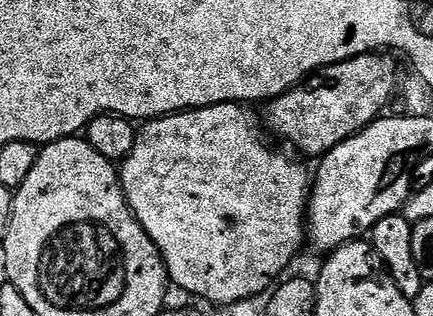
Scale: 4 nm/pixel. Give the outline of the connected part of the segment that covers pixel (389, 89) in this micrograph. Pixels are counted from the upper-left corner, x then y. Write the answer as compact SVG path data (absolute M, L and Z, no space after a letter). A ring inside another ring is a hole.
M374 52L324 66L316 78L294 86L264 107L263 122L268 133L290 142L298 155L324 157L331 148L369 126L386 111L385 106L399 86L397 62L393 58L396 57L385 52Z

